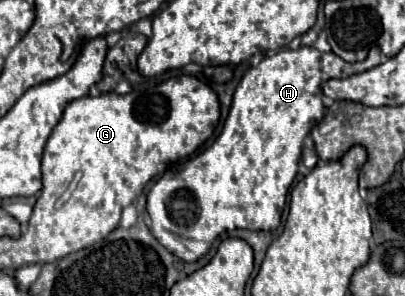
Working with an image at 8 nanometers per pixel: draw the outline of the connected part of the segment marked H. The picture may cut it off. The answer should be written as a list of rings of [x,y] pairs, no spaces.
[[[300,46],[298,50],[280,50],[274,56],[264,58],[258,66],[250,68],[234,92],[230,114],[224,122],[222,134],[210,148],[166,170],[148,192],[146,210],[150,214],[150,230],[162,246],[174,256],[194,262],[202,258],[218,234],[234,228],[248,230],[276,230],[290,186],[298,172],[302,140],[310,134],[312,126],[324,116],[322,84],[330,78],[346,78],[350,74],[366,72],[380,64],[380,48],[374,46],[364,62],[344,62],[334,52],[322,54],[312,46]]]

